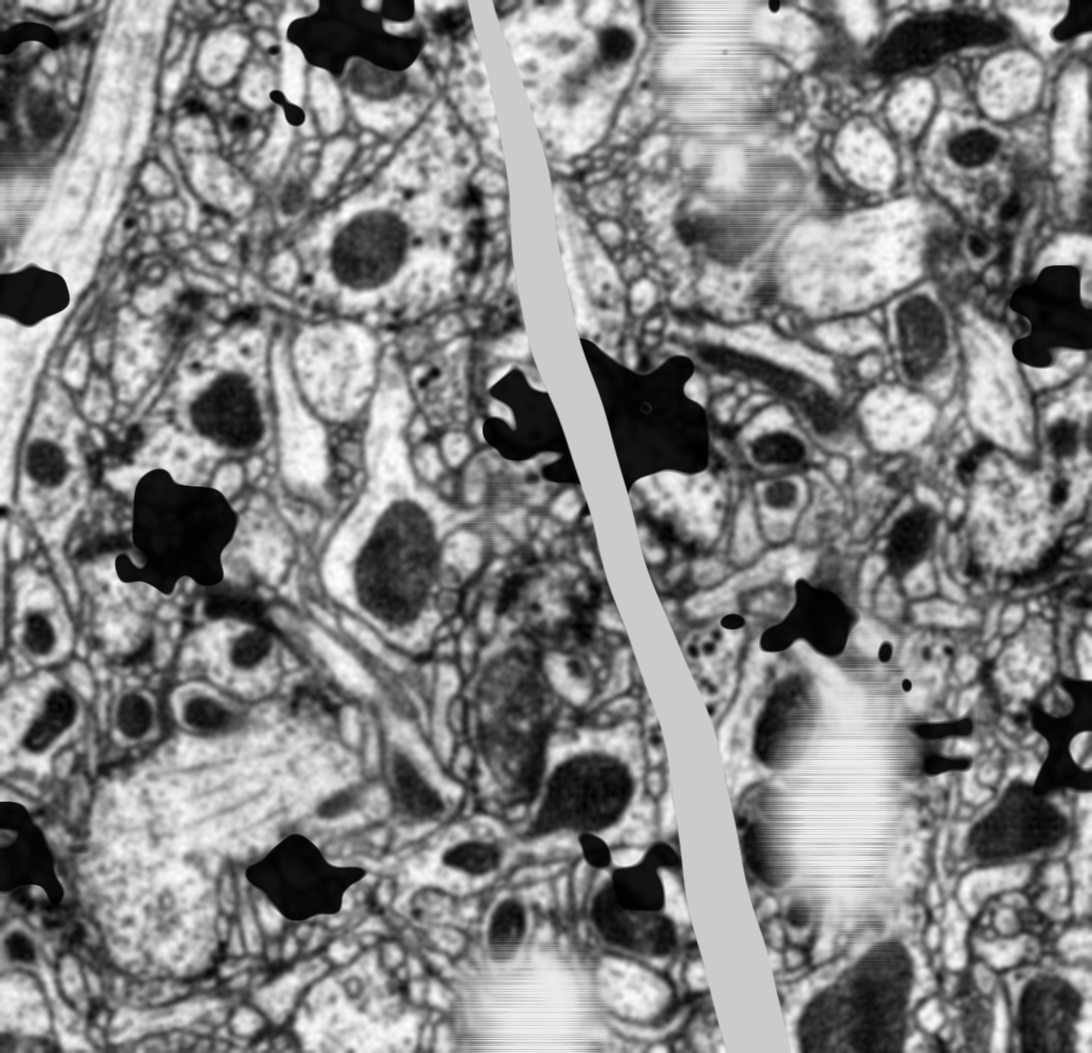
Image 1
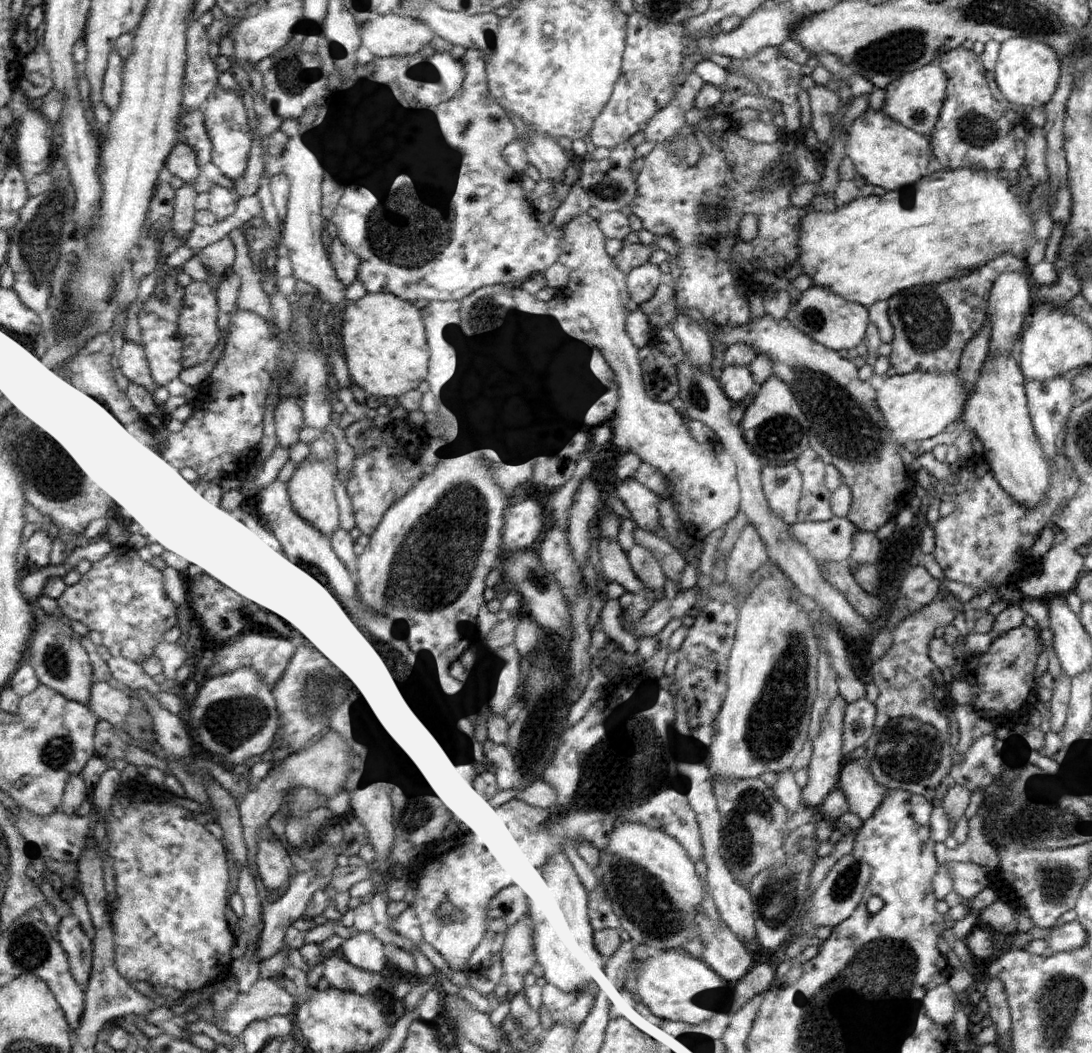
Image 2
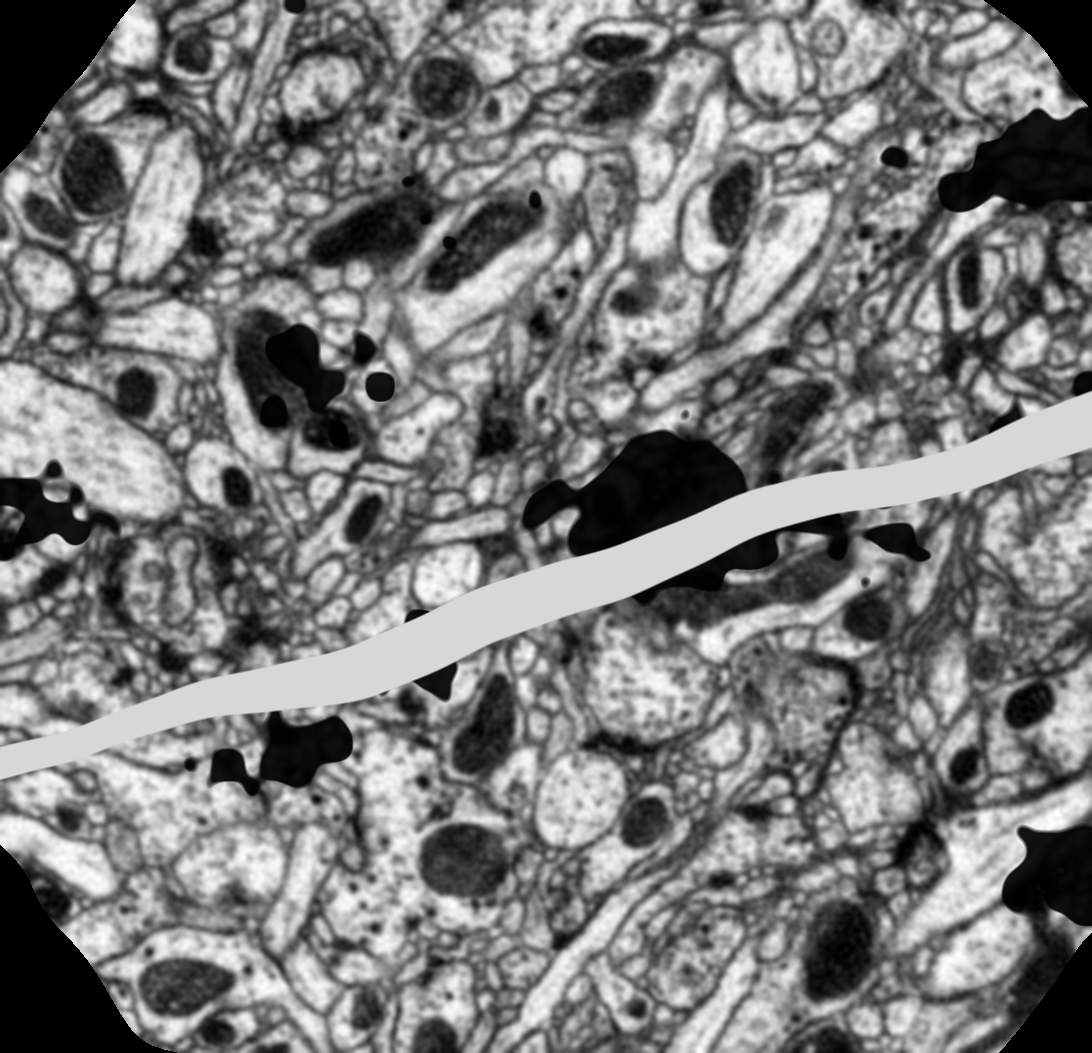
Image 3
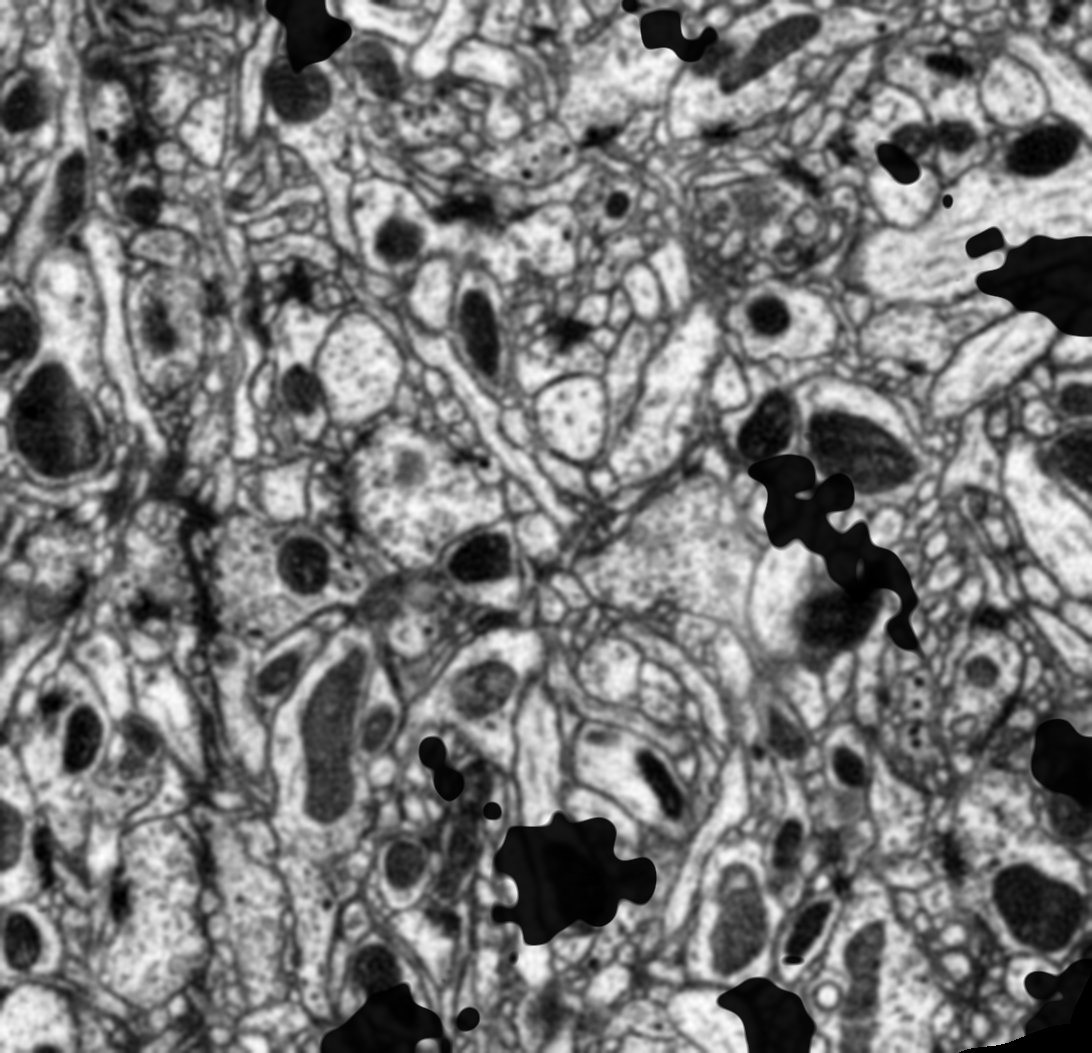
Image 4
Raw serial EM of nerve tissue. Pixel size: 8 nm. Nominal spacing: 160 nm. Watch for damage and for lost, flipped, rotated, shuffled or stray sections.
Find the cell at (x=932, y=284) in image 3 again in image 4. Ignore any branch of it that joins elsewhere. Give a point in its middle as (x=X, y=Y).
(x=430, y=939)

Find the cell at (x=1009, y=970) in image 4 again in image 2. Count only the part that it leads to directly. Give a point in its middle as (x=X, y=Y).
(x=1066, y=936)

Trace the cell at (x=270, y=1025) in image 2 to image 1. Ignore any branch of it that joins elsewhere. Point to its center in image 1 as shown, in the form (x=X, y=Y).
(x=246, y=1020)

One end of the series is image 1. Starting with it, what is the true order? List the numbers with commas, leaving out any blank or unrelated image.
1, 2, 3, 4

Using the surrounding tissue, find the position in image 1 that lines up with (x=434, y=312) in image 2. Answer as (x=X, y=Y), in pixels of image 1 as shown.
(x=382, y=341)

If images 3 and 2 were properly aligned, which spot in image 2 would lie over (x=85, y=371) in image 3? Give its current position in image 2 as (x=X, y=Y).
(x=982, y=297)

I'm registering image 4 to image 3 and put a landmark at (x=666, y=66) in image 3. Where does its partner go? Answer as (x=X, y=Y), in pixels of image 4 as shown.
(x=768, y=936)

